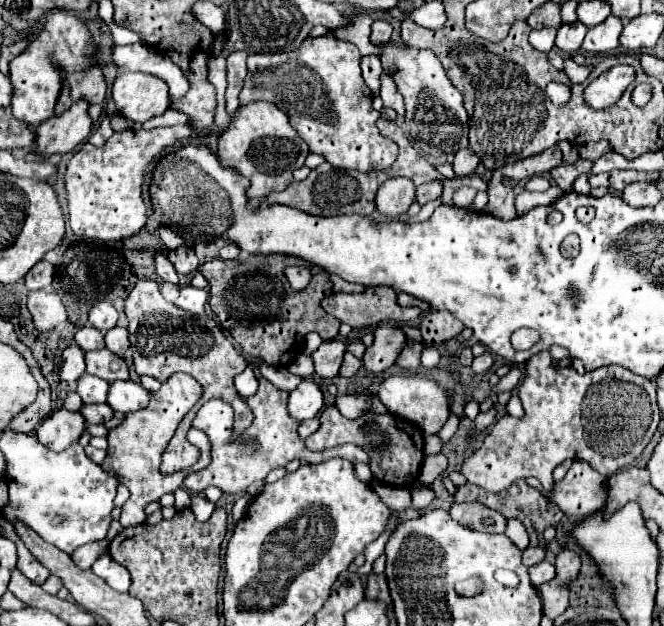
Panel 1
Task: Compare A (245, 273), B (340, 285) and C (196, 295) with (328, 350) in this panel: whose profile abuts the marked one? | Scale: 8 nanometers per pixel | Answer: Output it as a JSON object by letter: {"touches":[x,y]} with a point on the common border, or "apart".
{"A":{"touches":[331,339]},"B":"apart","C":"apart"}

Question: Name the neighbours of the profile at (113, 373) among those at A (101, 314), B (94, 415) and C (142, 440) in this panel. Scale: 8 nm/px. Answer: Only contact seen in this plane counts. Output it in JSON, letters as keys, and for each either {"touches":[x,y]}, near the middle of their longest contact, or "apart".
{"A":"apart","B":"apart","C":"apart"}

